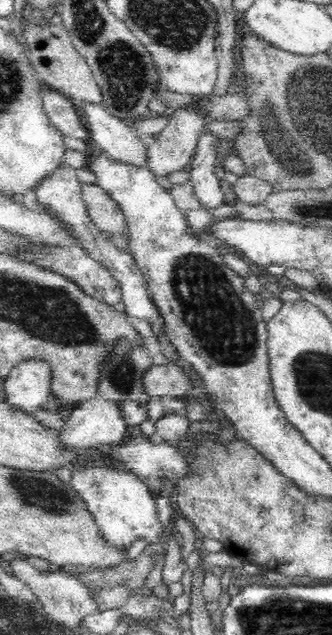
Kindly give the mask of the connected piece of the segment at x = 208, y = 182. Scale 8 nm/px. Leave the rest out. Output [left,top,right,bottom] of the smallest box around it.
[190,130,224,209]

